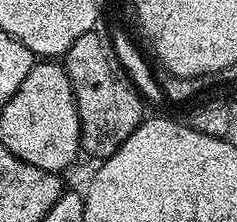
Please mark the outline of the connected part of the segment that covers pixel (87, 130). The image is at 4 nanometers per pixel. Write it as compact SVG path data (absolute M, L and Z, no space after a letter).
M101 31L79 35L79 39L75 39L75 43L71 43L71 47L65 52L63 64L65 74L71 79L71 87L81 120L81 153L84 156L97 157L96 159L115 155L115 151L119 151L119 147L123 147L123 143L127 143L129 136L141 125L146 116L147 105L136 87L129 81L119 59L116 58L110 38L105 33L101 34Z

